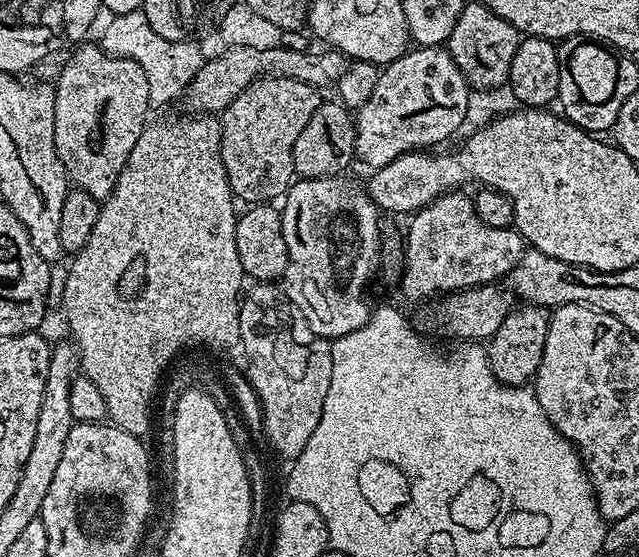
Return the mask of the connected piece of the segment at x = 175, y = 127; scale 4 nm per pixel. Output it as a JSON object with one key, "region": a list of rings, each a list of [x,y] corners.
{"region":[[[200,113],[198,116],[188,116],[189,118],[171,118],[168,122],[155,122],[144,125],[141,136],[137,136],[137,144],[133,144],[133,152],[129,152],[129,160],[125,164],[125,168],[121,172],[121,176],[117,180],[117,184],[113,188],[113,192],[99,208],[99,215],[97,216],[97,224],[93,224],[93,232],[89,236],[89,240],[79,250],[79,253],[74,255],[70,259],[71,264],[66,267],[67,279],[63,286],[63,297],[61,299],[61,305],[67,309],[67,326],[71,329],[70,337],[73,339],[73,345],[76,350],[79,351],[79,369],[83,375],[89,380],[93,380],[93,384],[97,384],[97,388],[101,392],[101,396],[105,399],[105,408],[107,409],[107,418],[116,426],[120,426],[125,432],[130,434],[138,434],[140,436],[146,435],[146,430],[151,426],[151,401],[156,401],[157,391],[161,386],[161,379],[164,377],[165,371],[172,365],[174,356],[178,350],[183,350],[186,346],[204,346],[204,351],[213,352],[209,350],[231,350],[240,345],[241,339],[239,336],[239,303],[241,301],[241,295],[244,293],[245,275],[241,268],[241,256],[237,256],[237,240],[235,239],[235,220],[237,217],[237,209],[235,210],[236,203],[233,201],[233,195],[231,192],[231,185],[227,179],[227,173],[225,172],[225,164],[221,160],[221,148],[219,147],[219,141],[221,140],[221,132],[219,127],[221,125],[218,117],[212,116],[210,113]]]}

